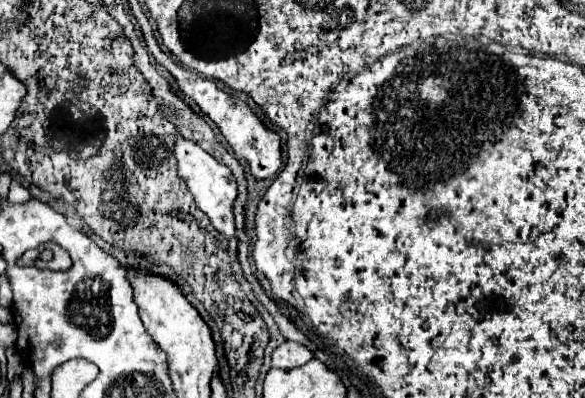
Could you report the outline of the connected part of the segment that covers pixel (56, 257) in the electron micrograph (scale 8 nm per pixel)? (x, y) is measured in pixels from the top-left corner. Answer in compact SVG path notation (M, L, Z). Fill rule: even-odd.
M47 243L47 245L45 245L45 249L37 249L35 253L31 253L31 255L29 255L29 265L35 265L35 267L39 267L39 269L59 271L59 269L67 269L67 267L71 265L71 257L69 257L69 253L67 253L63 247L55 245L55 243ZM41 251L49 253L51 257L41 261L41 259L39 259Z

